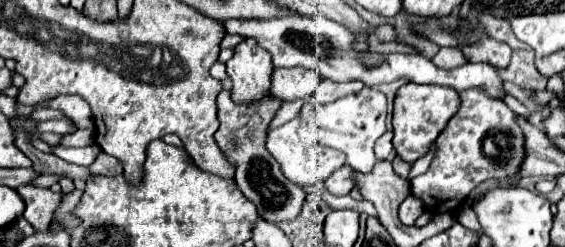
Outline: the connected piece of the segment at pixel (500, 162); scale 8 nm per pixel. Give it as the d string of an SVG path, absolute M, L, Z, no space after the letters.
M482 88L462 90L460 100L458 112L436 140L438 150L430 168L410 180L412 194L426 200L426 206L435 208L435 212L441 205L442 212L456 210L466 196L488 178L504 180L502 186L514 186L518 182L518 178L512 176L518 170L518 160L522 160L522 132L516 128L512 110L502 100L486 96Z

